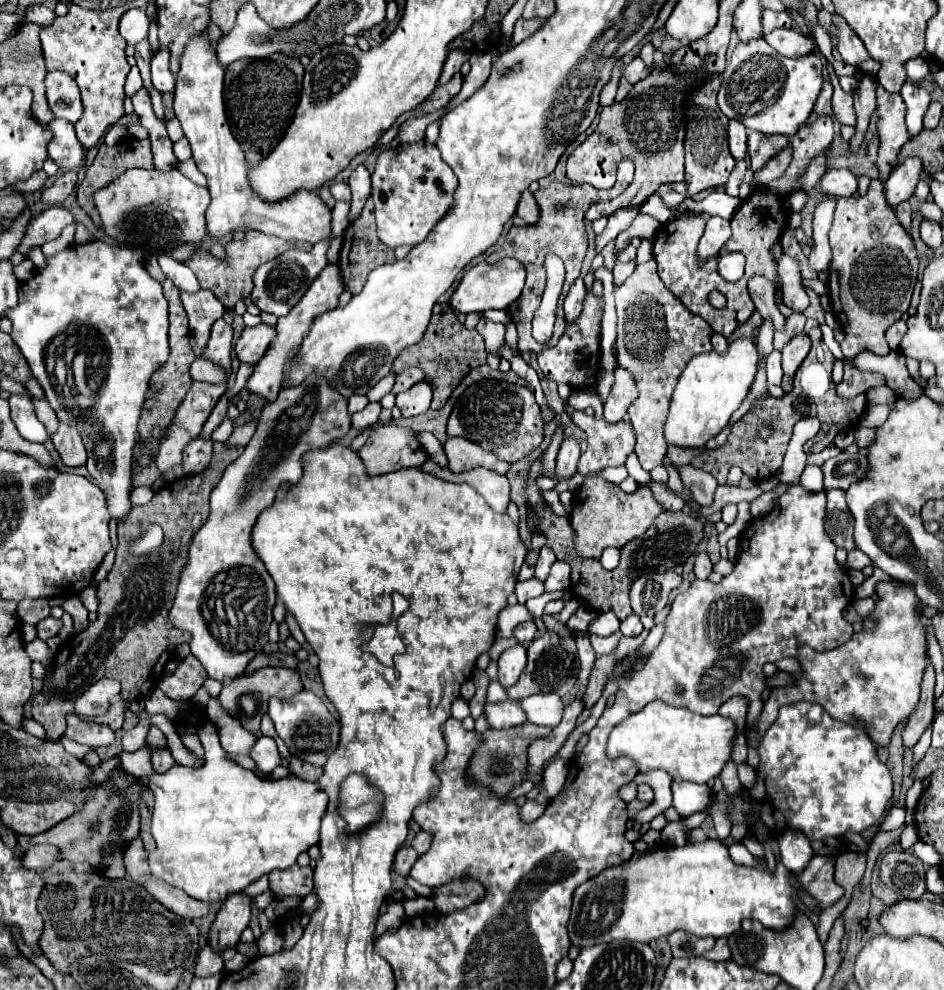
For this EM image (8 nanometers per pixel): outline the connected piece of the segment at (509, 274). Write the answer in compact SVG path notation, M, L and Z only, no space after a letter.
M501 259L497 265L487 265L485 261L481 261L479 265L471 267L465 273L461 285L451 295L449 305L465 315L473 311L483 313L487 309L507 309L521 295L523 285L525 285L525 269L521 267L521 263L517 263L517 259Z

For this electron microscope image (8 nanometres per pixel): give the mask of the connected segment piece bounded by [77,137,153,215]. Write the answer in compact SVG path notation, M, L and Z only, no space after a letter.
M127 139L117 143L115 147L101 145L93 165L87 169L83 183L77 187L77 201L79 205L91 215L95 209L93 193L101 187L107 187L127 169L153 169L153 155L149 141Z

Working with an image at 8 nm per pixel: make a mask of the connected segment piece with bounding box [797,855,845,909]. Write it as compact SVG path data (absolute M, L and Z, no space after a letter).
M815 855L807 869L797 877L799 883L819 901L819 907L825 909L841 899L845 891L833 881L835 873L835 857L831 855Z

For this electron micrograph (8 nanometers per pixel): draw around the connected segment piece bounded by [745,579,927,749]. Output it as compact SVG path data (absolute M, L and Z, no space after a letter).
M889 579L889 581L879 581L875 591L877 591L879 599L875 603L875 609L869 615L875 623L873 629L861 629L859 633L853 633L853 637L847 643L843 643L841 647L831 649L831 651L817 653L809 647L799 649L797 661L801 663L801 673L793 675L791 685L781 687L781 689L771 689L771 695L767 697L759 719L751 727L745 727L745 739L747 739L749 747L755 747L755 749L759 747L765 731L777 719L781 705L791 705L791 703L799 703L799 701L821 703L821 707L825 707L833 719L845 721L845 723L851 723L853 727L863 729L867 733L867 737L873 741L875 749L889 747L893 729L897 727L899 721L905 721L913 713L913 709L919 701L919 687L921 687L921 679L923 679L923 673L927 667L927 661L925 661L927 625L921 621L923 619L923 615L921 615L923 603L917 599L913 585L897 581L897 579Z

